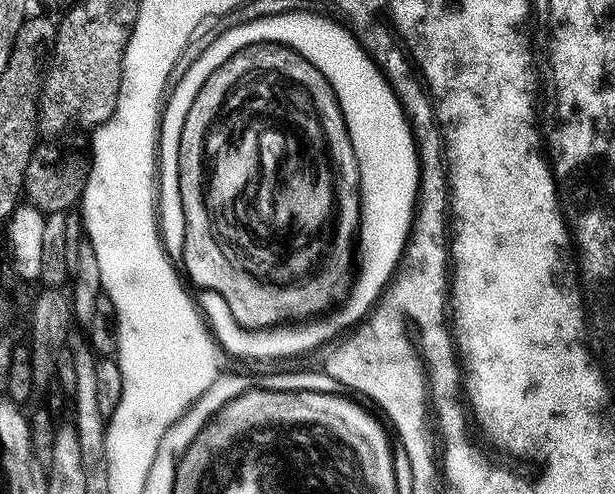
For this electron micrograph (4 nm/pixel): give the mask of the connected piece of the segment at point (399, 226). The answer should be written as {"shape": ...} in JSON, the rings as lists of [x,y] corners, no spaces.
{"shape":[[[290,16],[288,19],[271,20],[267,24],[255,24],[255,28],[243,28],[243,44],[253,42],[285,42],[293,46],[296,54],[310,56],[320,67],[320,74],[335,81],[339,93],[347,103],[347,113],[351,116],[350,143],[360,144],[365,166],[369,166],[369,194],[367,195],[367,232],[363,232],[363,253],[367,255],[367,280],[388,280],[395,261],[403,259],[403,232],[407,232],[407,220],[411,220],[411,200],[415,200],[415,144],[416,133],[412,121],[405,111],[391,81],[370,52],[361,50],[353,43],[351,36],[341,34],[339,28],[323,24],[323,20],[311,20],[311,16]]]}

